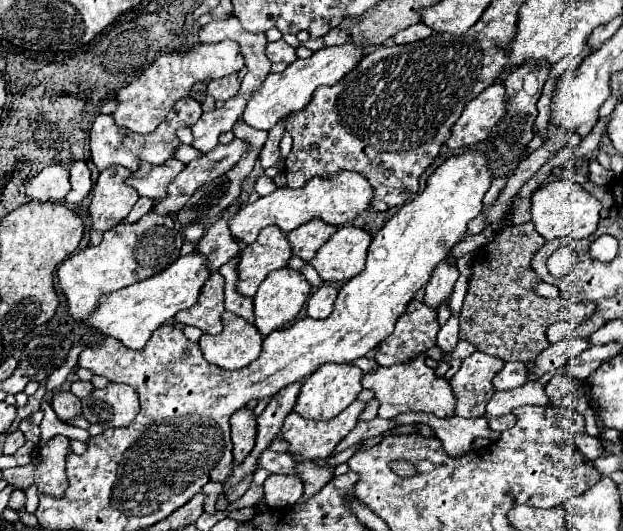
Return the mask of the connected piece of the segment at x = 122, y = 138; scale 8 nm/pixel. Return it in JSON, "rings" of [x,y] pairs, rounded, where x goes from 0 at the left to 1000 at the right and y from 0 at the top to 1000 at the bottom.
{"rings":[[[308,183],[289,186],[279,205],[270,213],[266,228],[260,228],[250,247],[238,250],[238,254],[225,254],[225,250],[212,250],[193,235],[183,232],[180,217],[157,217],[148,232],[148,247],[144,247],[144,288],[148,288],[148,303],[157,315],[157,322],[173,318],[177,311],[199,311],[209,322],[225,318],[228,307],[241,307],[241,311],[263,311],[270,299],[279,296],[283,281],[289,277],[289,262],[283,258],[283,247],[289,239],[308,239],[318,220],[324,217],[324,202],[318,190],[311,190]]]}

